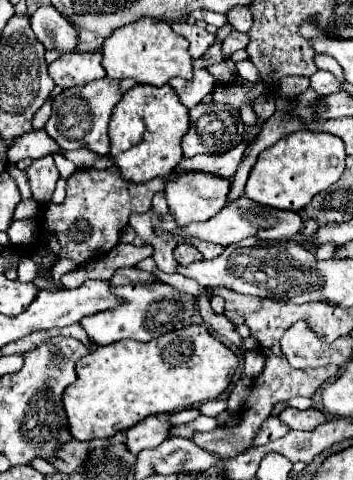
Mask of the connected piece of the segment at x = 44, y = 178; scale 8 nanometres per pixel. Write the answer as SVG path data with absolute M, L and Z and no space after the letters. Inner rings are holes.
M51 155L35 159L31 163L31 167L27 169L29 175L29 183L31 183L31 191L33 197L41 203L47 205L51 201L51 195L55 191L55 183L59 179L59 171L55 167L55 161Z

